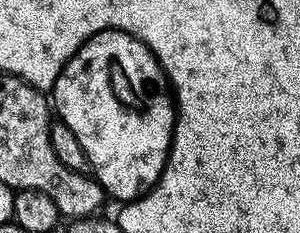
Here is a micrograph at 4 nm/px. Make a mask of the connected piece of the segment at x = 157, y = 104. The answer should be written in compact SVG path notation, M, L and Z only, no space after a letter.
M100 31L94 37L87 39L74 53L74 57L70 57L70 61L62 69L56 86L50 92L50 99L54 104L54 111L58 116L59 122L70 125L74 137L78 137L78 142L82 144L82 149L88 158L88 166L94 172L96 182L104 188L105 196L112 198L113 195L114 198L120 199L119 201L138 199L155 185L158 177L162 177L162 169L168 160L170 145L172 144L172 134L174 133L174 125L176 124L174 91L169 84L168 77L165 75L159 59L154 57L151 49L138 37L134 37L125 31Z

